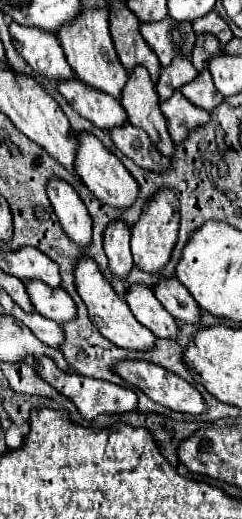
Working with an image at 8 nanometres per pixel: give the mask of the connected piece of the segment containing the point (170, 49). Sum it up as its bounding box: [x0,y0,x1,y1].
[140,17,196,67]

